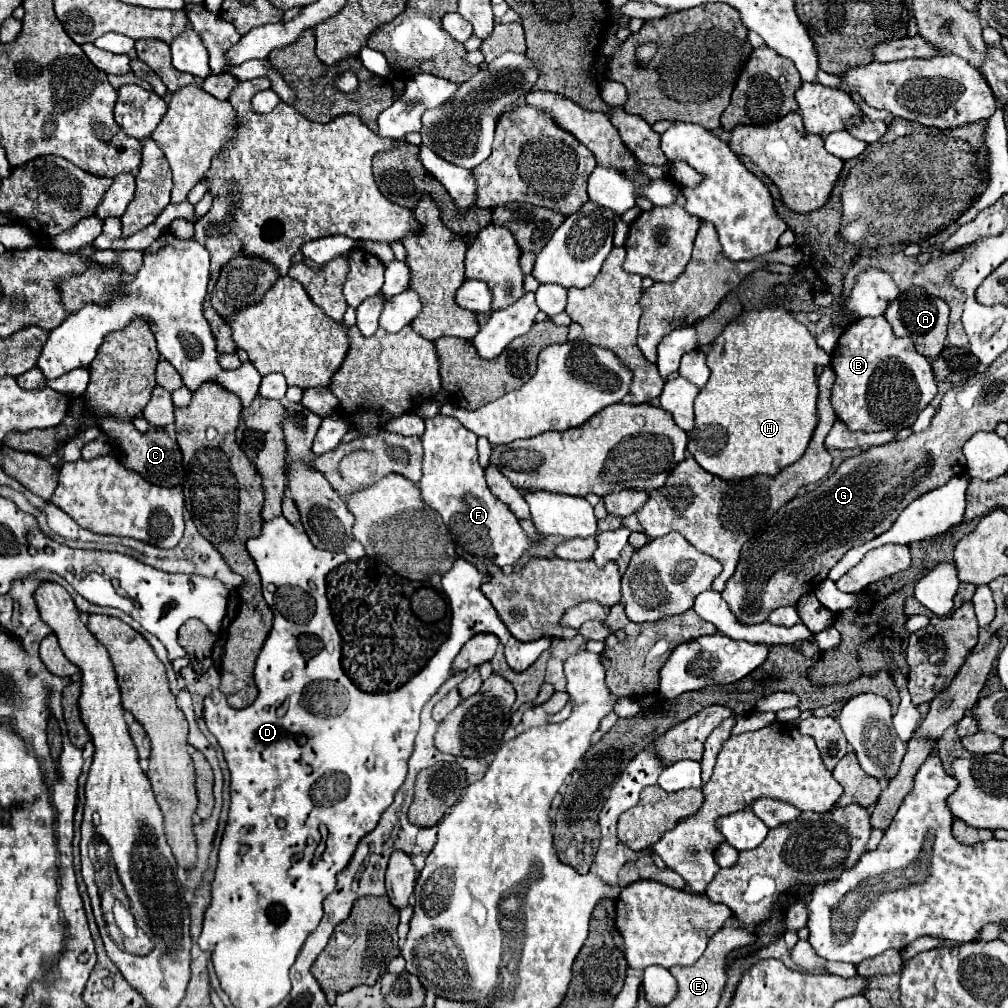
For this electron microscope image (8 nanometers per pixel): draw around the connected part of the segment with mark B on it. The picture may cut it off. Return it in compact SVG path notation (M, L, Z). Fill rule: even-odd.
M884 316L874 318L860 318L854 320L838 340L838 346L832 354L832 368L836 372L836 382L832 386L832 406L836 416L850 428L862 432L876 432L876 430L902 430L916 422L920 410L924 410L932 398L938 394L936 380L926 356L914 350L910 338L898 338L892 332L892 326L886 322Z

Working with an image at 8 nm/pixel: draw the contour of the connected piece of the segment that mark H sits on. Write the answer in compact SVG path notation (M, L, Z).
M766 306L762 310L742 312L732 324L726 324L724 332L712 342L706 354L706 364L710 368L708 384L698 392L694 412L696 424L688 434L688 450L696 462L724 478L740 480L756 474L774 476L788 464L796 462L816 428L816 366L829 365L831 356L816 346L814 336L804 324L794 320L794 316L782 306Z

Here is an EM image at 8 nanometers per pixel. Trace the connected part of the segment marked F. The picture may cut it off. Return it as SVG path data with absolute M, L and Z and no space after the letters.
M436 414L434 418L428 418L422 434L424 462L418 488L422 500L442 516L460 558L468 560L478 570L486 570L488 564L496 564L500 568L512 566L532 542L510 508L490 492L484 468L478 462L476 440L478 436L468 432L452 416Z

